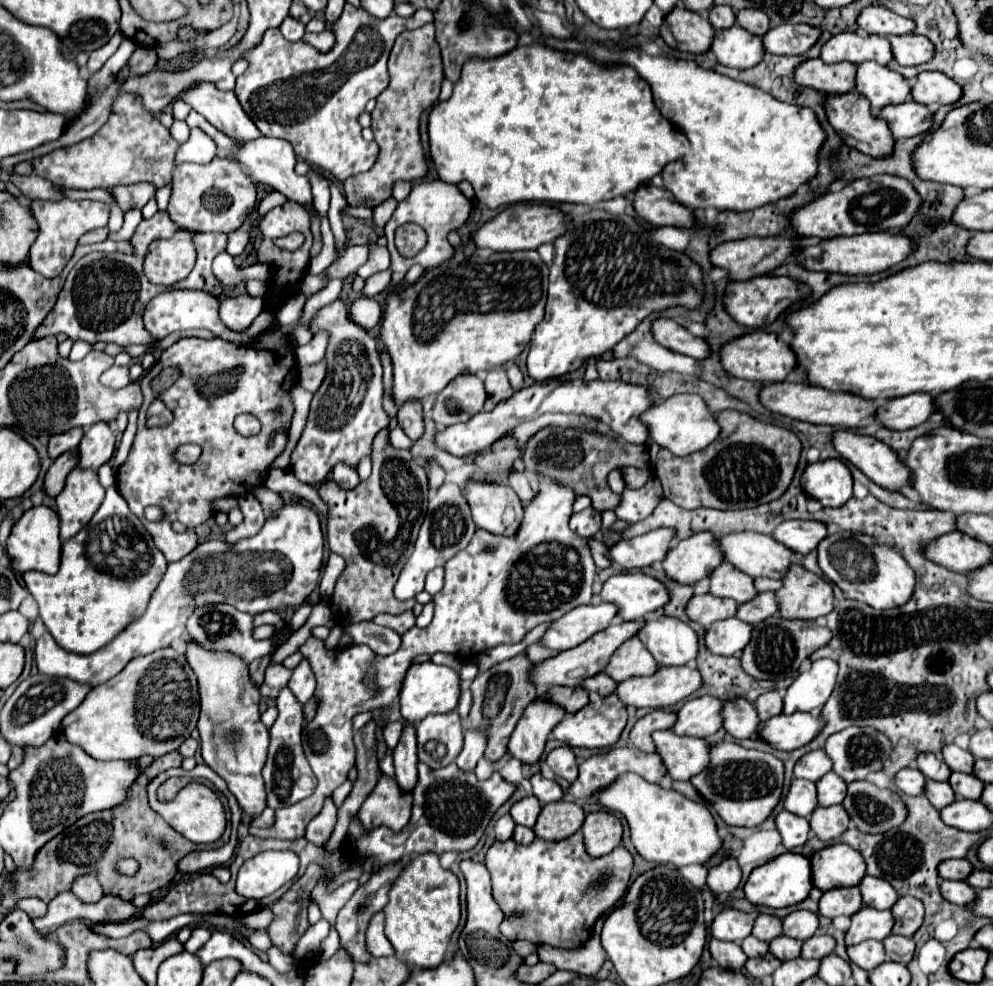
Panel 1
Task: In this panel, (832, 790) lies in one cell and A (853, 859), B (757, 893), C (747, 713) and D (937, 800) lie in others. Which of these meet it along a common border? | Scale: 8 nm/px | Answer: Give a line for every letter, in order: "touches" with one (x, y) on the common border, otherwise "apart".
A: apart
B: apart
C: apart
D: apart

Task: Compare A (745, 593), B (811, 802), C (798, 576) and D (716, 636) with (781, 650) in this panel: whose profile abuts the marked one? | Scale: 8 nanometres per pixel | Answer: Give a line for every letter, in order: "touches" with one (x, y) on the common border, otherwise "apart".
A: apart
B: apart
C: touches (790, 619)
D: touches (749, 641)

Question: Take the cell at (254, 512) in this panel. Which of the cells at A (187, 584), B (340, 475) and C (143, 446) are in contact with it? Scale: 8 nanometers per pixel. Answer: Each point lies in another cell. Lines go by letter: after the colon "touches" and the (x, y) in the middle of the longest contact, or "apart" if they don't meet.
A: touches (244, 537)
B: apart
C: touches (246, 494)

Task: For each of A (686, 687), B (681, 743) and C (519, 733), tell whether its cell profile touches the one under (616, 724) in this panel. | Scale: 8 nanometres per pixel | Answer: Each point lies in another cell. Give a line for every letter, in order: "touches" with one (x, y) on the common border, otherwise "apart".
A: touches (620, 699)
B: apart
C: touches (557, 724)

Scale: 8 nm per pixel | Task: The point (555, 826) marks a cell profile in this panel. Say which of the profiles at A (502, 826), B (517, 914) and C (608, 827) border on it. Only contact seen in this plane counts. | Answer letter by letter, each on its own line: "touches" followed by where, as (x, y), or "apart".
A: apart
B: touches (557, 840)
C: touches (583, 821)

